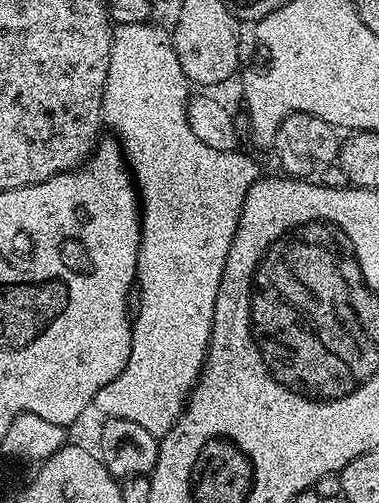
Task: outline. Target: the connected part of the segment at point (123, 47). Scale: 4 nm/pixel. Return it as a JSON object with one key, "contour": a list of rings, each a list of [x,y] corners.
{"contour":[[[153,22],[133,23],[132,25],[117,24],[113,28],[114,40],[110,46],[110,60],[108,61],[108,81],[104,85],[104,97],[102,98],[102,121],[107,128],[111,127],[113,134],[122,145],[122,154],[125,155],[131,175],[134,176],[135,184],[140,192],[140,214],[142,216],[142,240],[138,250],[138,277],[136,286],[140,289],[140,317],[132,321],[130,332],[132,333],[132,349],[128,353],[128,365],[116,377],[116,381],[108,381],[100,393],[96,393],[92,404],[93,410],[98,410],[106,419],[123,419],[133,421],[136,425],[148,429],[148,433],[163,436],[170,432],[178,416],[182,414],[182,408],[186,406],[186,400],[193,391],[199,373],[202,372],[202,364],[206,357],[206,351],[210,347],[210,334],[212,333],[212,313],[216,309],[216,293],[220,285],[220,277],[224,273],[226,254],[234,240],[234,234],[240,221],[240,213],[244,205],[244,197],[248,197],[248,189],[252,189],[254,182],[260,177],[258,167],[246,155],[241,155],[241,150],[221,152],[220,149],[212,149],[204,141],[192,133],[189,125],[186,108],[192,96],[192,84],[187,79],[184,69],[180,69],[180,57],[176,57],[174,40],[171,32],[162,27],[154,27]]]}

